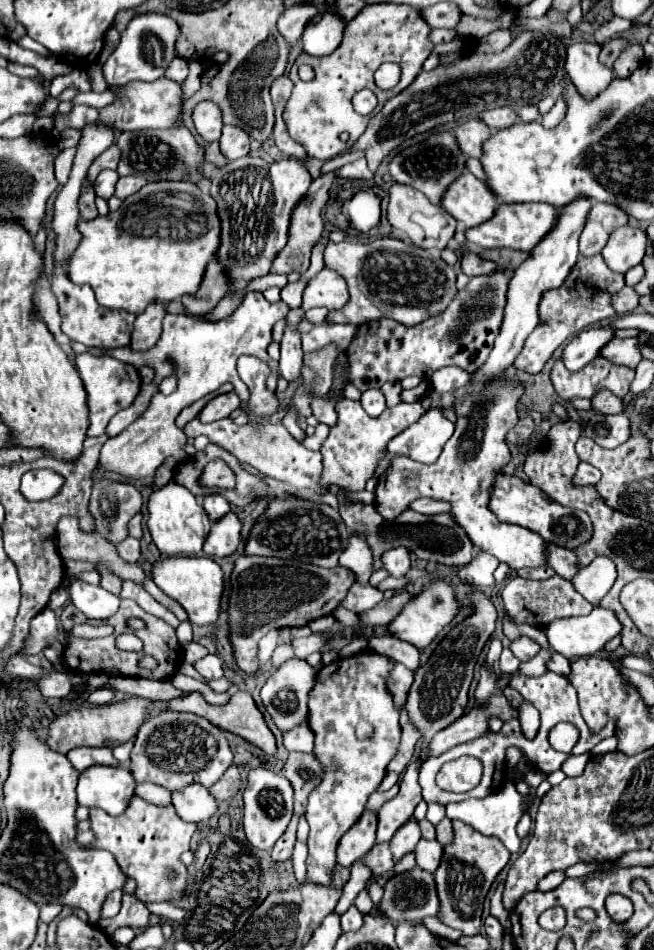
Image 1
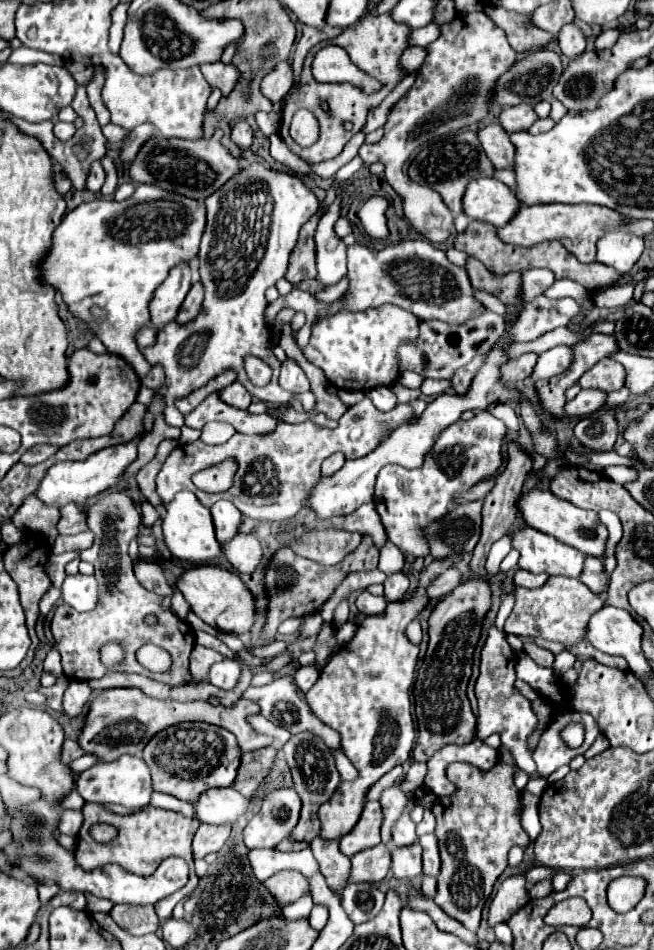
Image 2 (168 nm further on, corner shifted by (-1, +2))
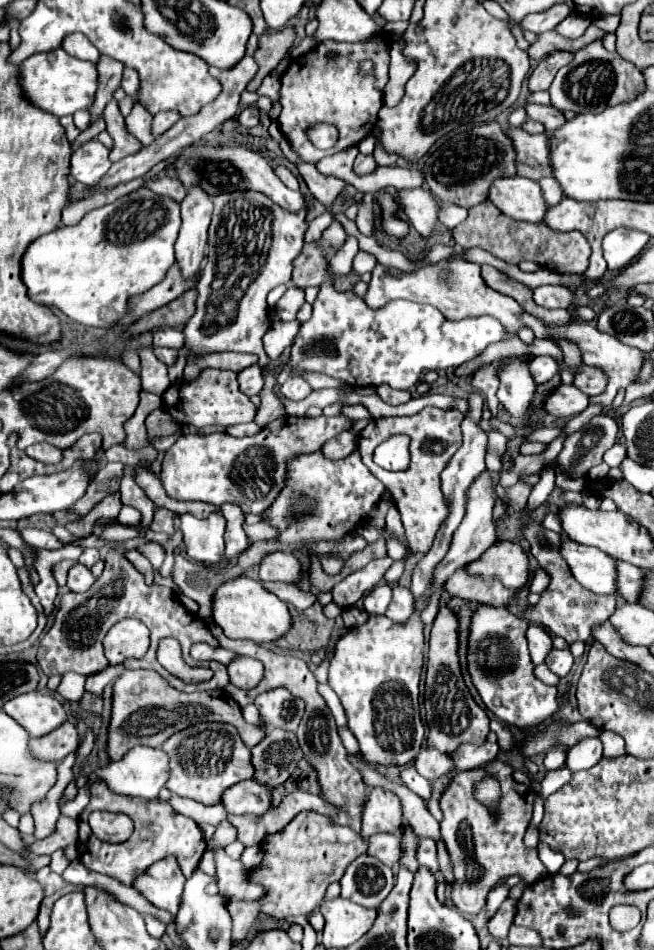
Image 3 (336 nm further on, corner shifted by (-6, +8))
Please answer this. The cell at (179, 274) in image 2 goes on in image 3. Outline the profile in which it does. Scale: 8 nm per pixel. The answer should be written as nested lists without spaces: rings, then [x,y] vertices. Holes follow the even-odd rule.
[[[198,185],[188,189],[188,195],[182,201],[182,227],[176,241],[176,261],[180,263],[182,273],[190,277],[200,269],[204,259],[204,245],[212,215],[212,197]]]

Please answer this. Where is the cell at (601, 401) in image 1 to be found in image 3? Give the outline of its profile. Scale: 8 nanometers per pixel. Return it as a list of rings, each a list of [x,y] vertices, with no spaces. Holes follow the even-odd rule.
[[[574,385],[554,387],[542,401],[542,411],[552,417],[574,417],[588,407],[588,397]]]

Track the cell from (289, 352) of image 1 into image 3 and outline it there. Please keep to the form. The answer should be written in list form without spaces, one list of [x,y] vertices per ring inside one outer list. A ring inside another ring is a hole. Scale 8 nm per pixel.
[[[292,375],[292,377],[280,387],[280,391],[282,391],[282,395],[284,395],[286,399],[290,399],[290,401],[300,401],[300,399],[304,399],[304,397],[308,397],[308,395],[312,393],[312,387],[310,387],[308,381],[304,381],[302,377]]]

